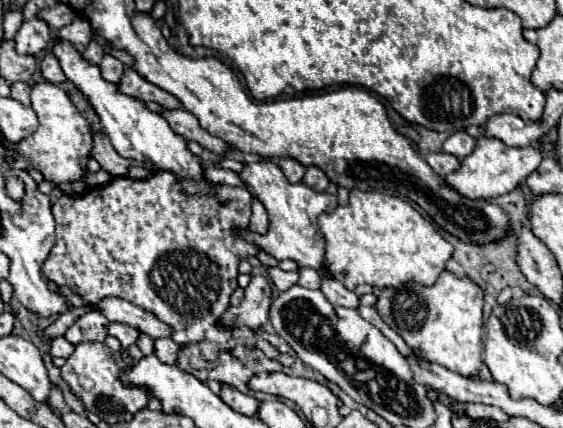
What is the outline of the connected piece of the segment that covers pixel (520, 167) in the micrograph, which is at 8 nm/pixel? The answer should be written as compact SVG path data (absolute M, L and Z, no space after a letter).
M480 137L474 153L464 157L454 173L444 175L444 183L466 199L488 199L514 191L540 165L540 161L542 161L542 151L532 145L524 149L508 149L508 145L504 145L502 141Z

